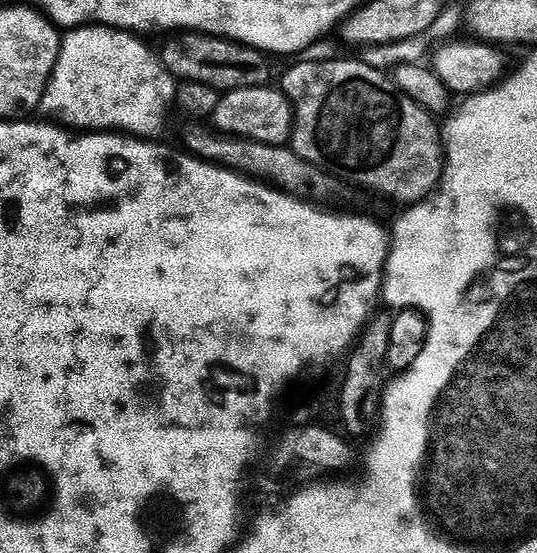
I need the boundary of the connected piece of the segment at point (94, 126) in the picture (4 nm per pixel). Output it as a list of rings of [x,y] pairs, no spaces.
[[[85,25],[62,34],[59,55],[40,97],[38,110],[42,116],[82,132],[122,132],[126,136],[155,139],[167,121],[167,111],[176,98],[176,78],[170,75],[160,56],[129,30],[108,25]]]

